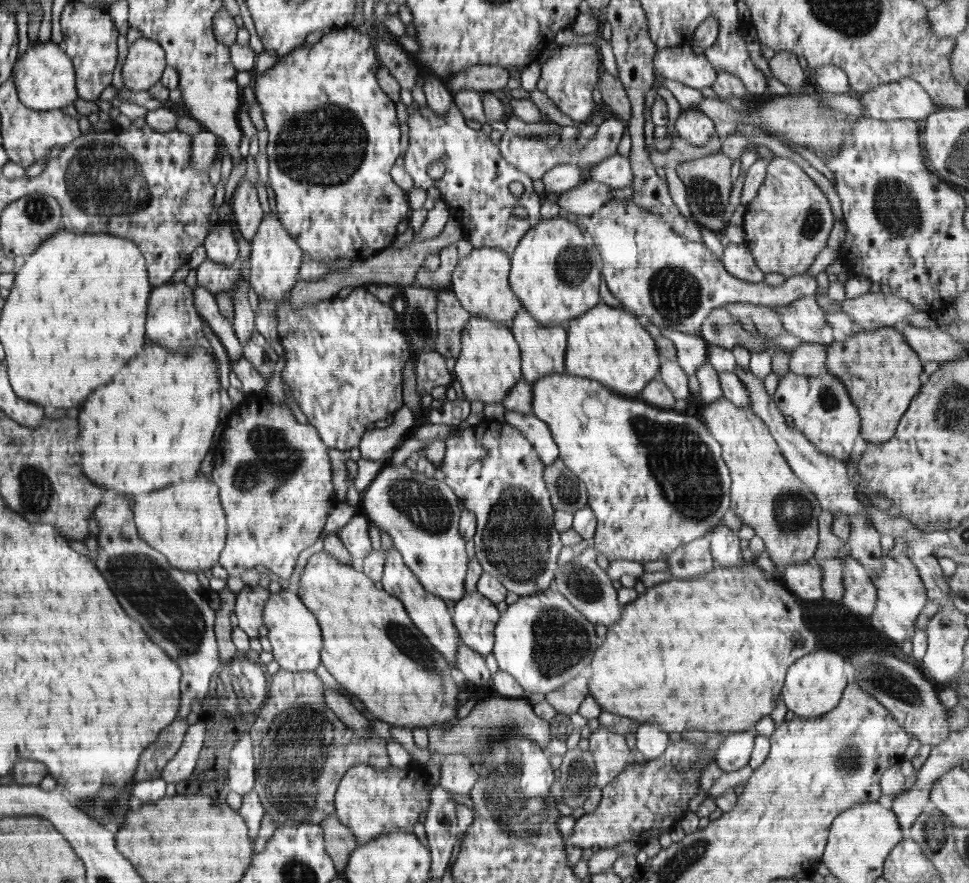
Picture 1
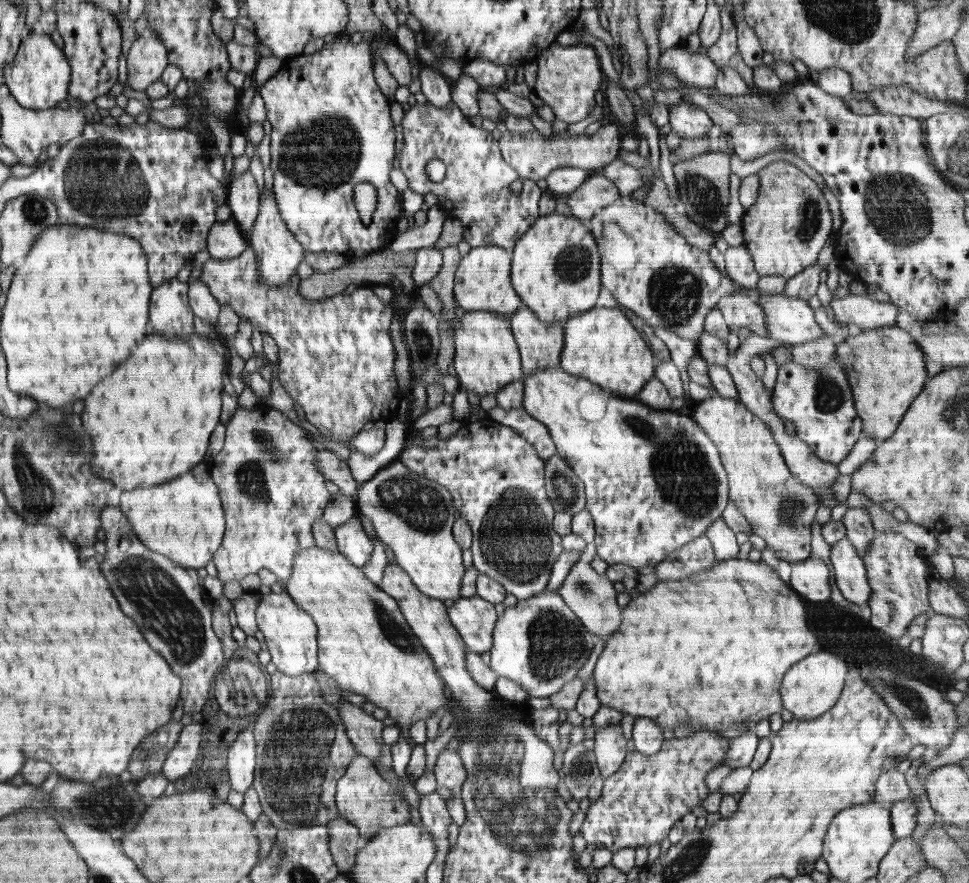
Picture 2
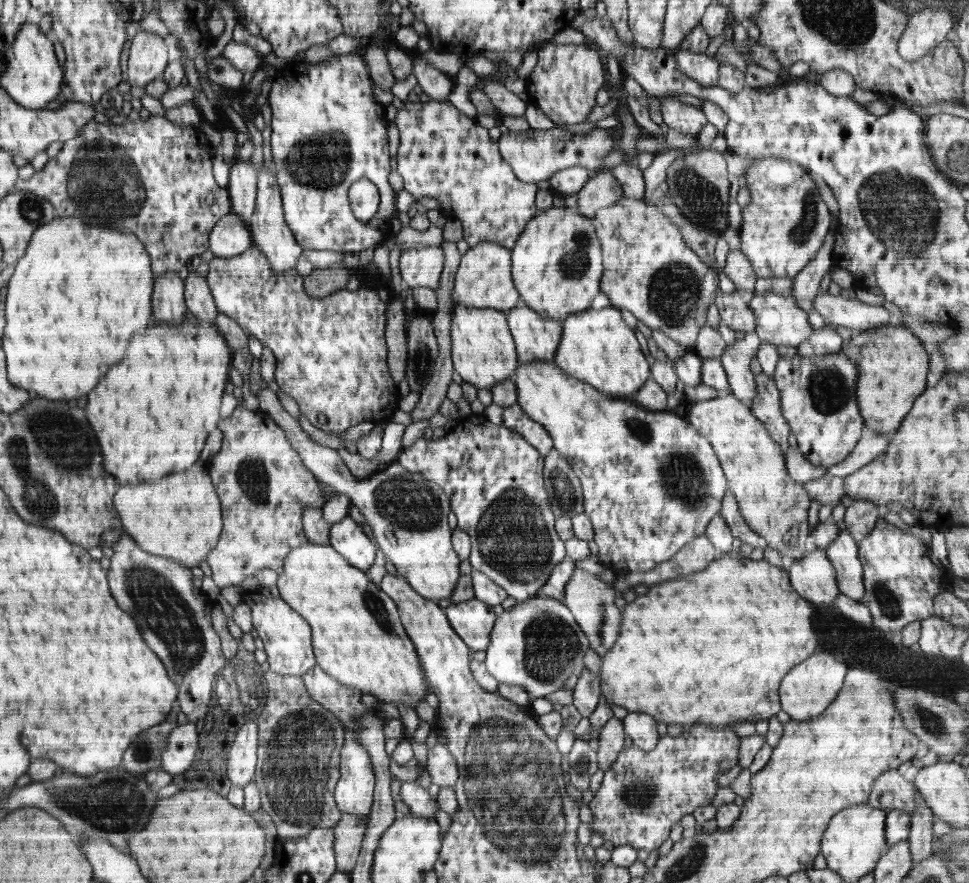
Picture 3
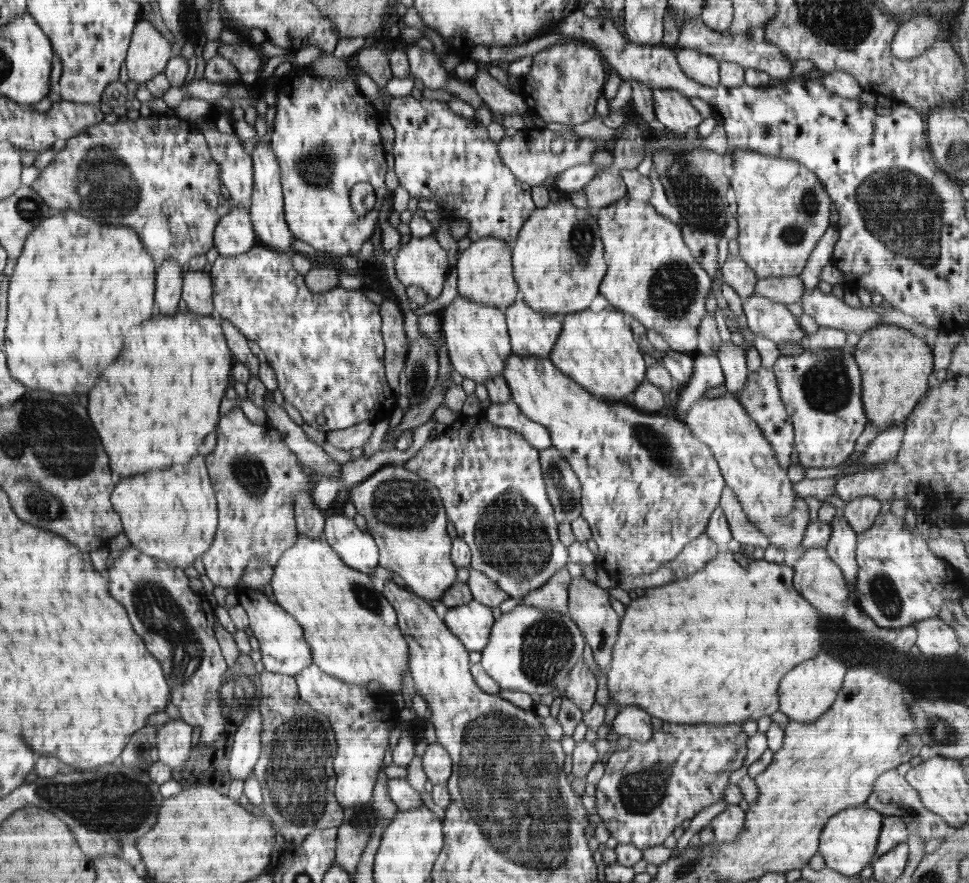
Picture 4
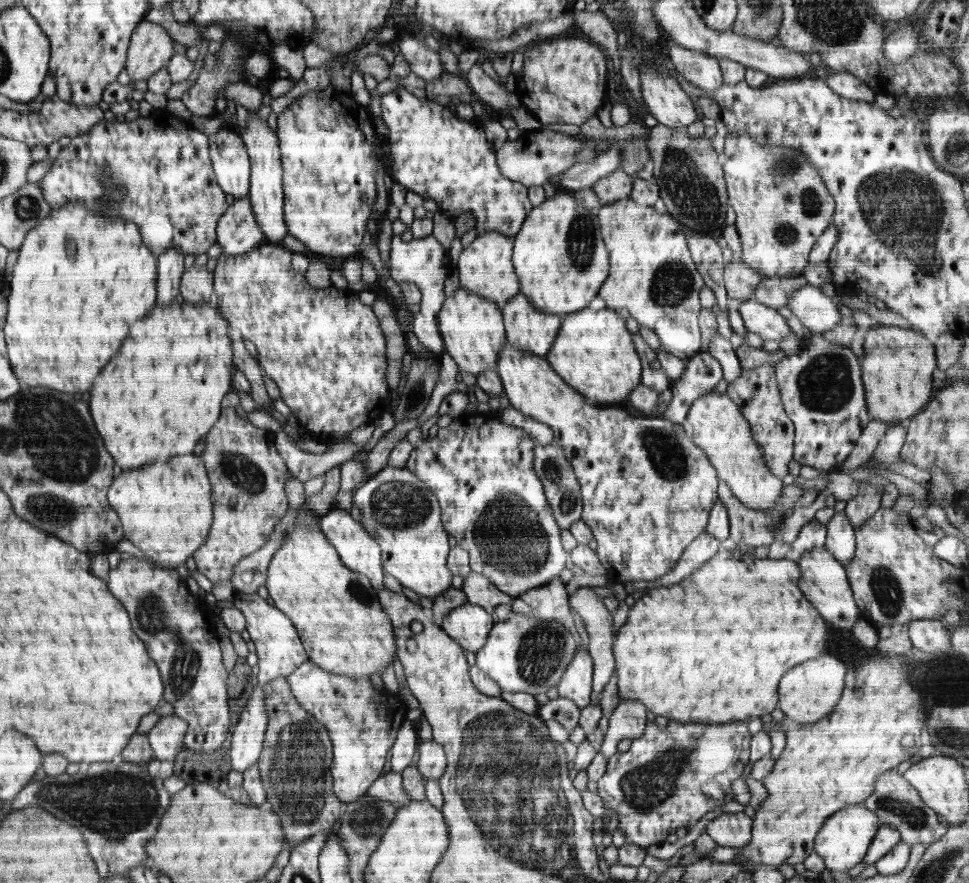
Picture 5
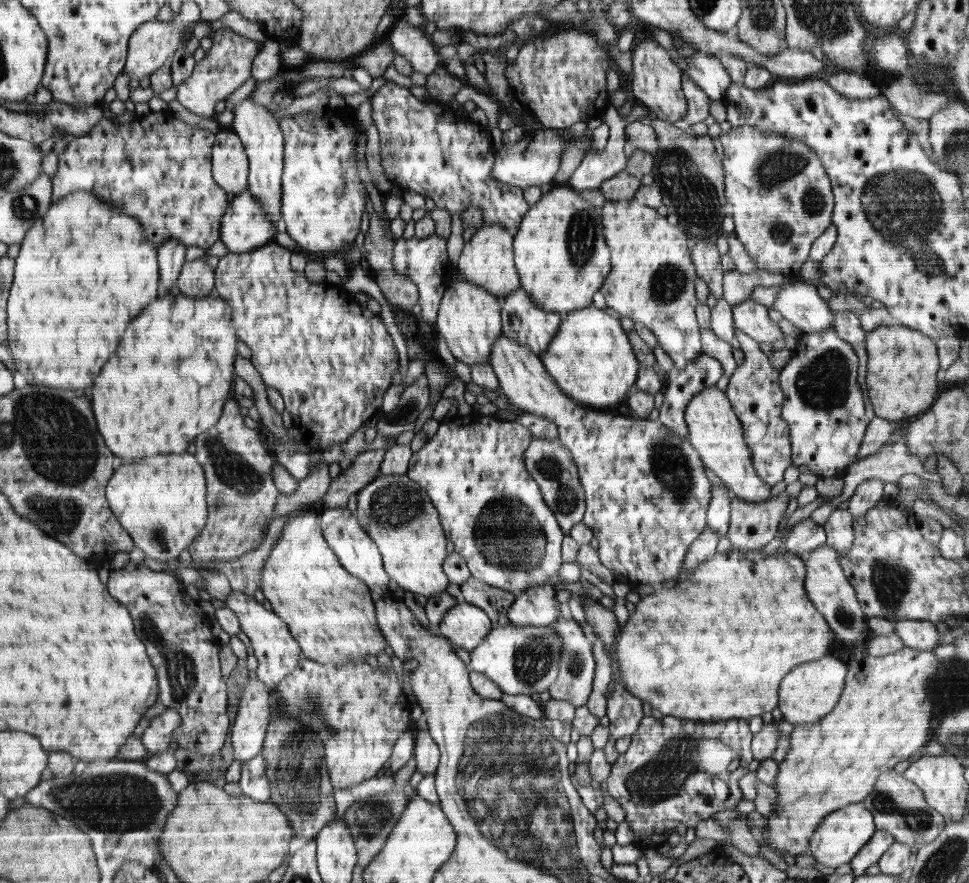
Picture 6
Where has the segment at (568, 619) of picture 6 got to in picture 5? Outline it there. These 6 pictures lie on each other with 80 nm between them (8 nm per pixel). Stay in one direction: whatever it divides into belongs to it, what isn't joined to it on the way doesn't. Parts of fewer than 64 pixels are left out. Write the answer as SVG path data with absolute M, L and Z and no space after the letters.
M576 633L576 637L578 637L578 646L576 647L574 658L570 661L570 664L565 668L564 674L562 675L562 678L560 679L560 682L556 685L556 688L558 689L558 694L560 697L569 698L570 700L573 700L579 708L584 708L585 706L590 705L591 701L591 694L592 694L592 685L593 685L593 658L589 655L589 652L582 646L582 644L579 644L580 638L578 634Z

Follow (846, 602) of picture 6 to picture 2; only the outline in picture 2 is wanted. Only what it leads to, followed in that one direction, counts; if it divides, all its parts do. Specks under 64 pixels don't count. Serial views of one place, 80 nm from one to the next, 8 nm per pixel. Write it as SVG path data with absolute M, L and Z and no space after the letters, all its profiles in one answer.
M814 555L791 563L789 584L801 598L811 602L830 599L830 568Z

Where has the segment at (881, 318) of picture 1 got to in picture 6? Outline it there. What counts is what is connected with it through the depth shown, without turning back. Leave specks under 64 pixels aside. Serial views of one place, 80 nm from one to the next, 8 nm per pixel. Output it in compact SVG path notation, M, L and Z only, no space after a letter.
M806 282L782 286L772 309L804 333L820 332L835 326L835 315L828 303L819 296L816 286Z

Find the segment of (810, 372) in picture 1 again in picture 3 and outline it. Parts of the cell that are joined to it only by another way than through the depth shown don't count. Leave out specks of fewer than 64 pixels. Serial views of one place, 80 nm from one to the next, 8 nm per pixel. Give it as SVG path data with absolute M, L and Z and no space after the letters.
M826 325L814 331L814 334L797 346L797 350L802 357L819 357L842 352L845 343L846 341L834 328Z

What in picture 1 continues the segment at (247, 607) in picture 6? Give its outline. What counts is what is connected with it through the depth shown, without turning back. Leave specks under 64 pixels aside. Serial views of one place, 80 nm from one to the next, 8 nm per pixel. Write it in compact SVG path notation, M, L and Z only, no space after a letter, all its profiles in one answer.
M288 589L273 593L264 603L263 624L268 628L268 640L272 646L273 659L280 669L290 672L312 672L321 663L323 647L320 625L313 612L300 600L300 597Z

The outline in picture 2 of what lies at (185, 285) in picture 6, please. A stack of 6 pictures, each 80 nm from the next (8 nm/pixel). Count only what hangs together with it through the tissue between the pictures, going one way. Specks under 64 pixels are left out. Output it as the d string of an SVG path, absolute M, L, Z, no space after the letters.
M190 279L188 284L187 295L192 313L196 317L210 322L213 328L217 328L220 313L218 300L212 296L210 289L200 282L199 279Z

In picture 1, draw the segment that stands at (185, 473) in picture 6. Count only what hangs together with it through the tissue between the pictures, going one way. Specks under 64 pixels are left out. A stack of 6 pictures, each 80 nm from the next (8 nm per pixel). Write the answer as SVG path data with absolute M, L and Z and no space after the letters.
M198 474L194 480L154 490L150 496L134 496L129 502L141 539L161 552L170 566L196 574L211 569L219 562L226 542L225 512L219 499L219 488L210 477Z

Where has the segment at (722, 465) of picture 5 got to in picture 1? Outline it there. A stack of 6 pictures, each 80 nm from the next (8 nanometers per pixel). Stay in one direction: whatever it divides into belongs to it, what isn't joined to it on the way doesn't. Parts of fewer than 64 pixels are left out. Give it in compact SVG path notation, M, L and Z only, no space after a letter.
M724 397L703 406L698 417L714 440L720 443L722 458L729 468L732 512L744 525L754 529L756 536L762 538L774 566L812 561L819 543L818 517L822 508L814 493L793 473L766 423L750 409L737 407Z

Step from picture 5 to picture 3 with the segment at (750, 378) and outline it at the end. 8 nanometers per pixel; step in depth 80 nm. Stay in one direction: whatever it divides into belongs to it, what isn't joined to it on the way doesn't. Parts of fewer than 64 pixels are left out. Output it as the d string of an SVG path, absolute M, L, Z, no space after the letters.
M763 372L755 374L756 396L751 402L752 414L762 421L769 432L770 438L780 445L782 454L789 449L788 436L790 436L790 425L783 415L781 407L781 396L773 378L766 376Z

